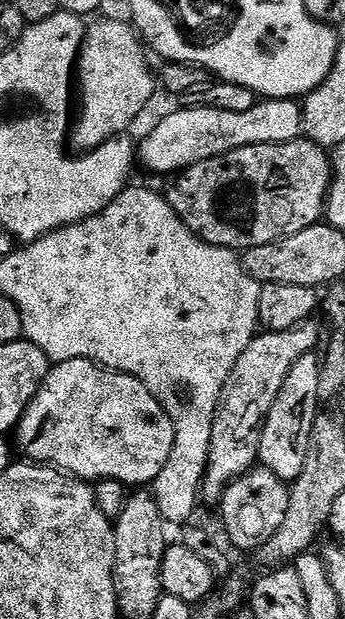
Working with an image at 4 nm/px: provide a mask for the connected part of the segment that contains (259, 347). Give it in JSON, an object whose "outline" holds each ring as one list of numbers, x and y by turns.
{"outline":[[311,319,292,331,259,332,244,347,244,355,236,359,236,367,232,367,232,375,228,375,228,383,222,388,212,423,212,447,200,494,203,506,217,506,226,488,258,465,260,435,268,411,272,411,272,403,276,403,276,395,280,395,280,387,284,387,284,379,288,379,288,371,292,371,296,359,304,359,304,355,317,350,318,326,319,322]]}

